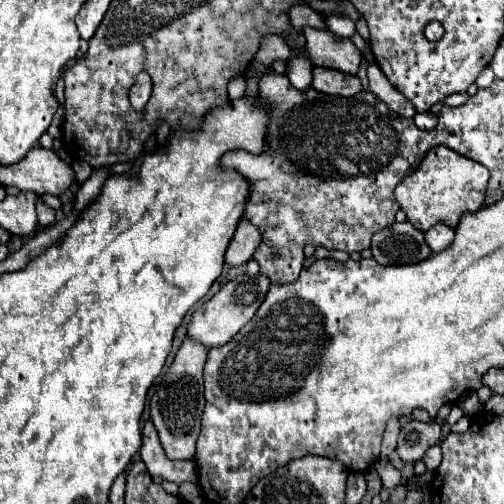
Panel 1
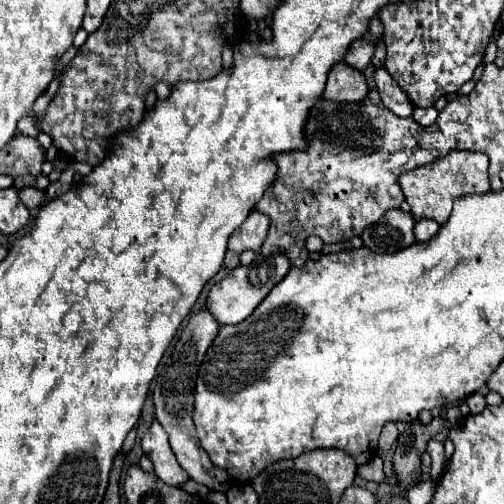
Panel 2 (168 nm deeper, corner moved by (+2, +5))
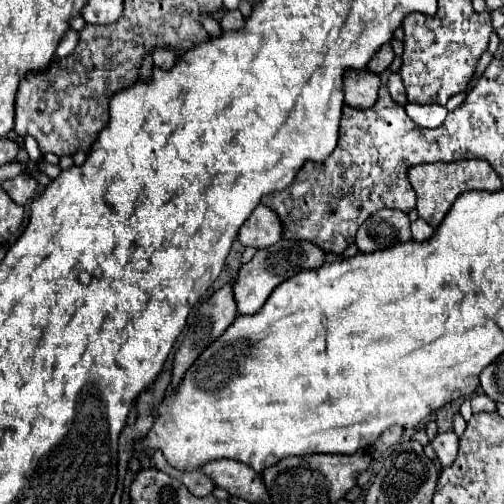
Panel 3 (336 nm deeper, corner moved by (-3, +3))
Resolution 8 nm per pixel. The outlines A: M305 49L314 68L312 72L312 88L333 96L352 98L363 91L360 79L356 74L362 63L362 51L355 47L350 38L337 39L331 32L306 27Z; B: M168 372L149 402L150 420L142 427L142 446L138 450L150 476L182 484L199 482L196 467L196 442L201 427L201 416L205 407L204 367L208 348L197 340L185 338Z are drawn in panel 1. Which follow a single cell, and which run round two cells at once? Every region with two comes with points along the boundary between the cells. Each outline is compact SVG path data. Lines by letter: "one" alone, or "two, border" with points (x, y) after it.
A: two, border (314, 67), (316, 65), (331, 67), (355, 75)
B: two, border (150, 419), (160, 444), (168, 457), (173, 460), (194, 460)

